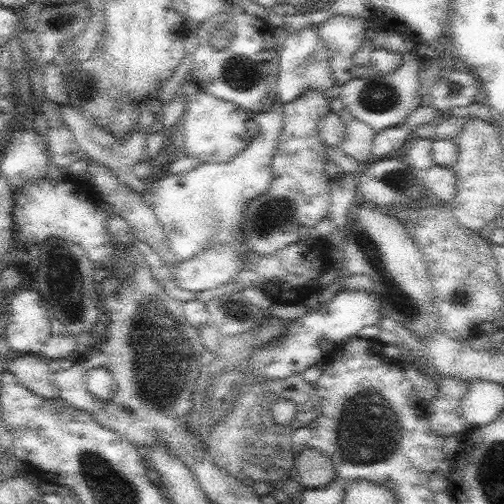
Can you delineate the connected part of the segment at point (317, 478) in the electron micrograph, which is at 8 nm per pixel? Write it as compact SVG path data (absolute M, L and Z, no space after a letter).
M305 448L296 455L293 474L301 488L324 488L338 475L330 456L320 449Z

